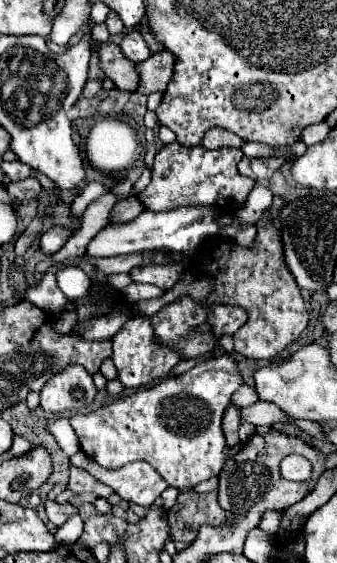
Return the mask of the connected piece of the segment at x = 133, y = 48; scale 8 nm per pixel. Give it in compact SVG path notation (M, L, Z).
M130 32L128 36L124 36L120 48L122 48L122 52L124 52L126 58L136 60L136 62L144 62L150 56L150 48L144 42L144 38L140 36L140 32Z

